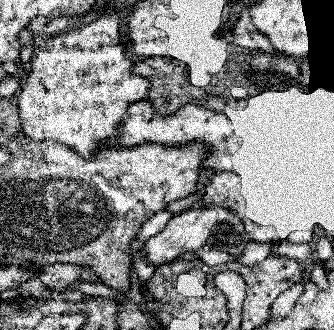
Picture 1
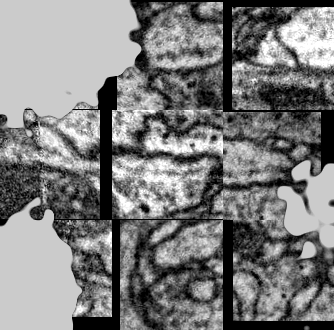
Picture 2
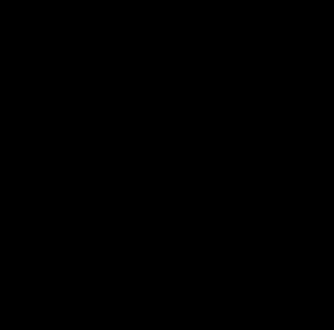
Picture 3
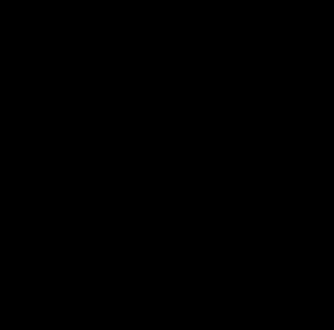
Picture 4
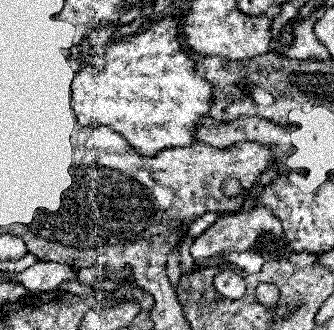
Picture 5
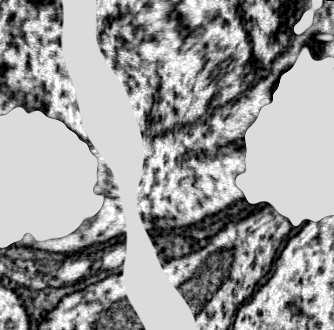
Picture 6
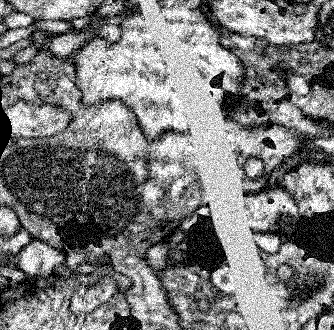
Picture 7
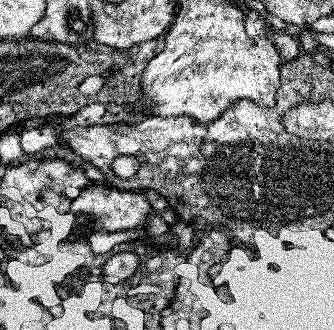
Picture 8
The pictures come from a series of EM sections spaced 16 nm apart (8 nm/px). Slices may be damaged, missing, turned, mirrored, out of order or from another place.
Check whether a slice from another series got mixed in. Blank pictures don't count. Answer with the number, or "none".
6

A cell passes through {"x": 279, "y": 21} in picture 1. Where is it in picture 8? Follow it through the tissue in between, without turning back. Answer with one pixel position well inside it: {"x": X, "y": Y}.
{"x": 5, "y": 7}

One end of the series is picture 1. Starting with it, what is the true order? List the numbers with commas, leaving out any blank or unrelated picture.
1, 2, 5, 7, 8

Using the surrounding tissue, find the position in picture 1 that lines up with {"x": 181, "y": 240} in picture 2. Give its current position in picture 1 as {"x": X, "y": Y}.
{"x": 172, "y": 231}

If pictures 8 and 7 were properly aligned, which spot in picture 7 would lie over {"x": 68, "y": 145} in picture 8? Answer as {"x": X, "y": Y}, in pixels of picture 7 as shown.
{"x": 302, "y": 147}

